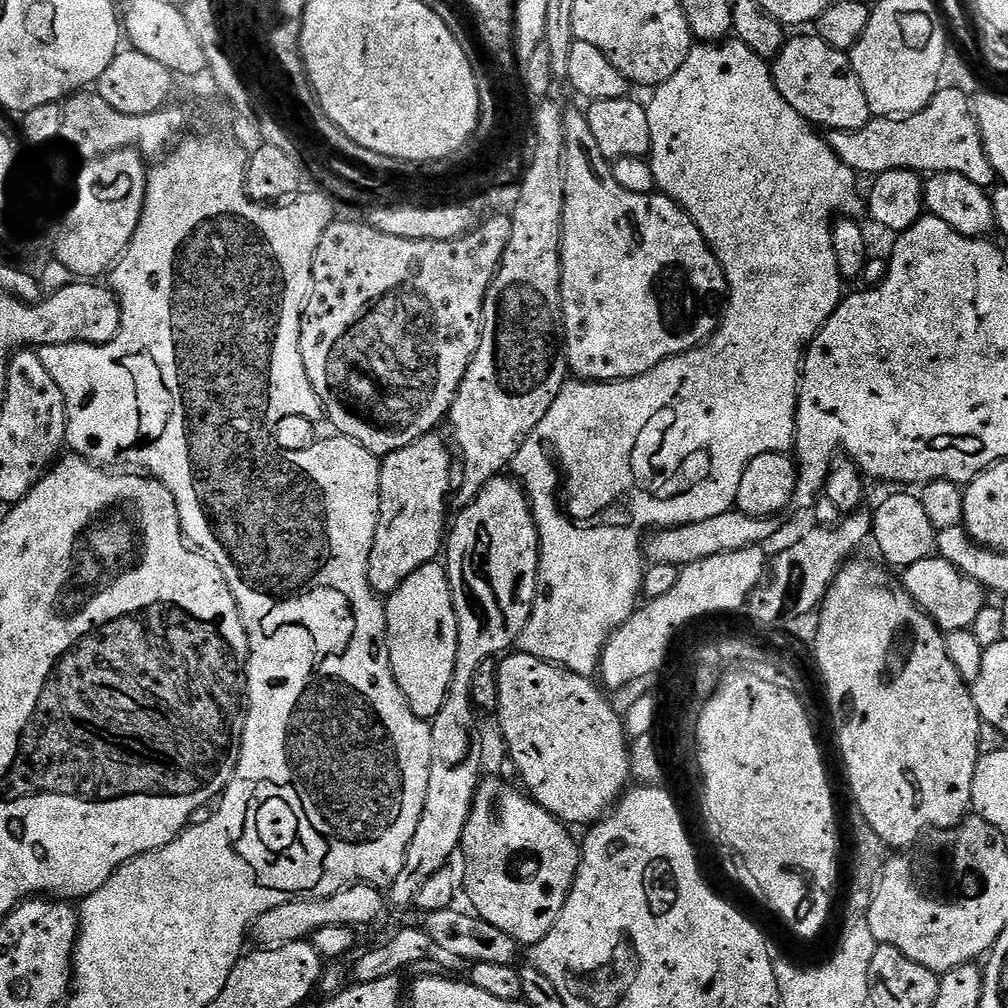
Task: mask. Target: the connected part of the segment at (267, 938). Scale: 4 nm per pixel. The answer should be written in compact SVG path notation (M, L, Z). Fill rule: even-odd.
M359 882L350 884L348 887L338 890L334 895L326 898L318 898L317 900L288 900L282 906L274 906L266 914L262 914L257 918L254 925L254 936L256 932L256 940L261 949L269 948L270 950L278 950L282 946L290 946L290 942L298 942L299 940L308 940L312 933L318 930L326 930L326 926L357 926L356 924L372 924L384 912L384 900L386 904L386 896L384 896L379 887L374 884L361 884Z

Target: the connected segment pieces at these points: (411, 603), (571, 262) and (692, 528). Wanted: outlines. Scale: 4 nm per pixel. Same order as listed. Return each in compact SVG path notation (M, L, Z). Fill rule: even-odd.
M433 562L414 570L398 590L387 597L384 604L388 627L388 649L392 673L402 690L410 710L418 718L431 721L442 710L448 697L448 687L454 678L460 623L452 601L452 587L448 569Z
M568 110L564 114L564 213L562 214L562 226L560 227L560 293L562 294L562 310L564 311L564 345L568 347L568 366L573 377L585 382L633 380L635 376L641 376L650 370L654 370L654 366L658 366L672 356L681 356L684 352L689 352L692 348L699 348L707 344L712 339L712 335L720 329L720 321L724 315L728 294L728 277L725 276L724 268L718 262L718 258L710 250L706 238L702 238L702 230L698 230L698 226L684 213L684 209L668 196L663 194L653 194L650 196L630 194L630 190L625 190L623 186L618 186L618 182L612 173L612 164L602 154L602 150L598 150L598 141L594 139L594 130L590 130L590 122L583 111L571 112L571 110Z
M733 510L718 514L718 518L706 518L706 522L683 524L678 528L657 531L652 541L647 541L646 556L652 564L675 564L683 566L714 558L718 554L730 554L734 550L746 550L767 545L767 540L780 528L781 521L766 516L746 516Z

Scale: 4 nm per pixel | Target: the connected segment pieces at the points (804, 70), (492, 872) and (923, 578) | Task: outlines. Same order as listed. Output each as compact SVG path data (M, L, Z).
M815 34L796 36L787 41L780 55L775 57L771 65L772 81L778 86L782 98L802 114L802 118L820 130L828 132L857 132L862 130L874 118L870 110L870 102L866 98L866 90L862 90L862 82L858 82L858 74L854 74L849 53L834 50L822 38Z
M485 779L476 791L476 800L472 803L472 813L468 815L466 830L460 839L460 848L462 856L464 852L462 868L466 873L466 894L468 892L475 915L497 933L505 932L520 944L534 946L546 938L546 934L558 922L558 914L566 906L572 883L576 880L576 871L580 868L582 848L561 821L523 791L520 792L515 792L500 780Z
M929 558L914 562L914 566L903 569L902 576L902 587L935 620L940 631L945 634L963 628L971 629L974 618L978 618L980 611L986 607L986 589L945 560Z

